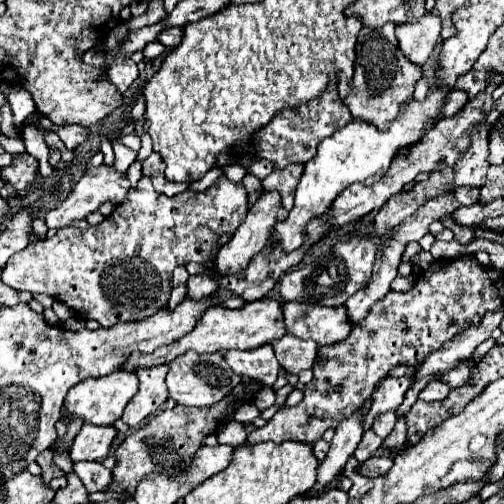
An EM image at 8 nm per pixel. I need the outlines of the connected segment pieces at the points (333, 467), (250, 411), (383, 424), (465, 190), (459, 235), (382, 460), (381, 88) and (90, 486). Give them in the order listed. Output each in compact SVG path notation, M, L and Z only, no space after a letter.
M364 407L362 411L358 411L358 415L352 415L352 419L344 419L344 423L336 427L336 435L330 443L326 459L318 465L318 479L312 491L320 491L330 485L342 473L346 461L354 455L354 449L358 447L364 433L360 431L360 415L364 415Z
M246 402L240 406L236 411L234 417L240 423L251 423L256 417L260 416L260 412L256 406L251 402Z
M388 411L388 413L384 413L384 415L380 415L378 419L376 419L376 423L374 423L374 433L380 437L380 439L386 439L388 435L390 435L390 431L394 429L394 423L398 421L398 417L396 417L396 413L392 413L392 411Z
M460 187L460 191L454 191L454 197L464 207L474 205L476 203L476 195L478 195L478 189L470 189L470 187Z
M452 217L442 219L442 223L444 223L444 227L450 227L450 229L454 231L454 237L456 237L460 243L468 243L468 241L474 239L474 227L460 227L460 225L456 225L456 223L452 221Z
M370 457L368 461L364 461L360 465L360 473L367 477L377 477L382 475L384 471L388 471L388 467L392 467L392 459L390 457Z
M392 23L380 27L380 31L368 31L368 27L362 27L356 45L354 67L356 71L352 87L344 99L344 105L358 121L372 123L376 129L386 131L388 121L394 121L400 113L400 107L412 99L414 85L422 77L422 69L408 63L408 59L404 59L404 55L400 53Z
M84 461L74 465L76 475L82 479L88 491L104 491L112 481L112 473L100 461Z

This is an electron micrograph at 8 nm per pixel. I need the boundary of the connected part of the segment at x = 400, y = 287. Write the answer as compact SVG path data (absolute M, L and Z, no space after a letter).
M413 275L407 277L396 277L392 281L390 289L398 292L409 291L415 283L415 277Z

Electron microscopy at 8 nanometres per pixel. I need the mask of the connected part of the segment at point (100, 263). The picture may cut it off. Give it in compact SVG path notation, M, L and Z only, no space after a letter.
M224 175L206 191L184 191L174 197L158 193L148 177L138 181L138 187L128 191L128 199L116 205L116 209L100 223L86 231L78 227L64 227L54 237L28 245L24 251L12 255L2 271L2 281L16 291L46 293L58 301L64 301L82 319L96 319L102 327L110 327L120 321L142 321L158 313L168 305L172 291L172 271L178 265L190 261L206 263L216 257L218 239L222 233L234 233L242 223L238 207L248 207L248 193L242 183L232 183Z

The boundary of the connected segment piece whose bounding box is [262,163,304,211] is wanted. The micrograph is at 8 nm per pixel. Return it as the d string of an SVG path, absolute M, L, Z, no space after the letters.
M294 163L294 165L286 165L284 169L276 169L274 173L270 173L262 185L270 191L280 191L282 195L282 205L290 211L292 209L292 199L294 199L294 189L296 189L296 183L300 179L304 171L304 163Z

